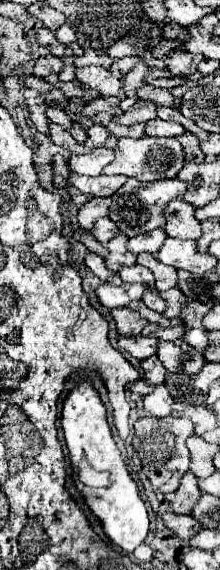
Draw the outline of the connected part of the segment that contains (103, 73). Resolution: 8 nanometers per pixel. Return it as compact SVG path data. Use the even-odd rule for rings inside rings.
M85 66L77 68L77 80L93 90L99 90L101 96L119 96L125 98L123 92L123 80L115 78L109 70L101 66Z

